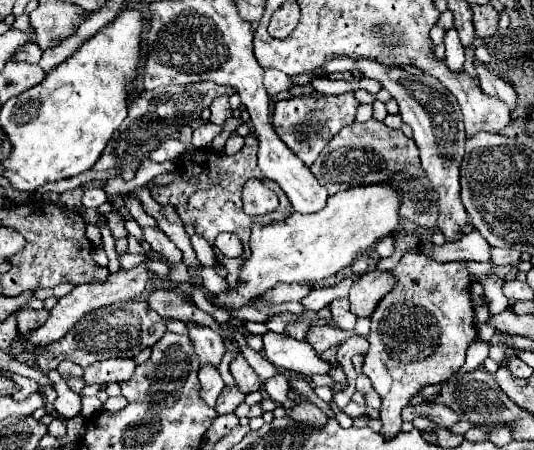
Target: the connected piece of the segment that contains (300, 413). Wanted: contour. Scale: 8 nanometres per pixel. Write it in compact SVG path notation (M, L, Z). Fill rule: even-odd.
M299 402L293 412L291 412L291 418L297 420L297 422L303 422L311 428L321 428L323 424L327 424L327 414L321 412L315 404L311 402Z

